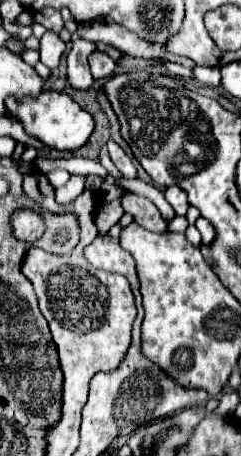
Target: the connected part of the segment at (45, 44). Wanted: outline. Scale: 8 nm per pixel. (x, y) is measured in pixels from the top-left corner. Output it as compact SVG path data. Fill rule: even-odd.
M47 32L43 38L41 38L41 48L39 48L39 54L41 54L41 62L49 68L49 70L55 70L59 66L59 60L65 52L65 42L53 34L53 32Z

